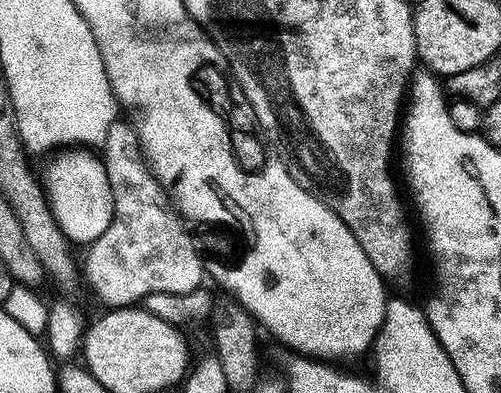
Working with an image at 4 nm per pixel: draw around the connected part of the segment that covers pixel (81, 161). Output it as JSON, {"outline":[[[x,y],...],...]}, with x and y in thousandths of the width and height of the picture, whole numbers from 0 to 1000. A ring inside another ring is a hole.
{"outline":[[[156,377],[122,384],[100,407],[106,410],[88,455],[88,483],[112,565],[146,623],[184,623],[218,588],[232,552],[232,504],[216,430],[202,399],[184,392],[190,389]]]}

